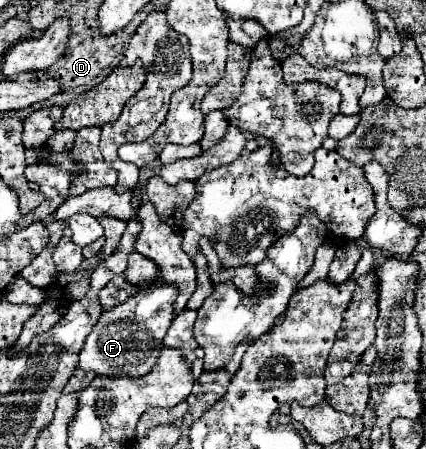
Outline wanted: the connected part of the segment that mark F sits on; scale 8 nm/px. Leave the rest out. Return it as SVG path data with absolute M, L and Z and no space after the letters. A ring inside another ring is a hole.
M160 283L138 291L136 295L128 297L128 301L124 301L122 305L106 309L94 325L92 333L84 341L78 367L114 379L144 377L156 365L160 349L164 347L162 339L174 319L172 303L176 301L176 295L176 285Z

